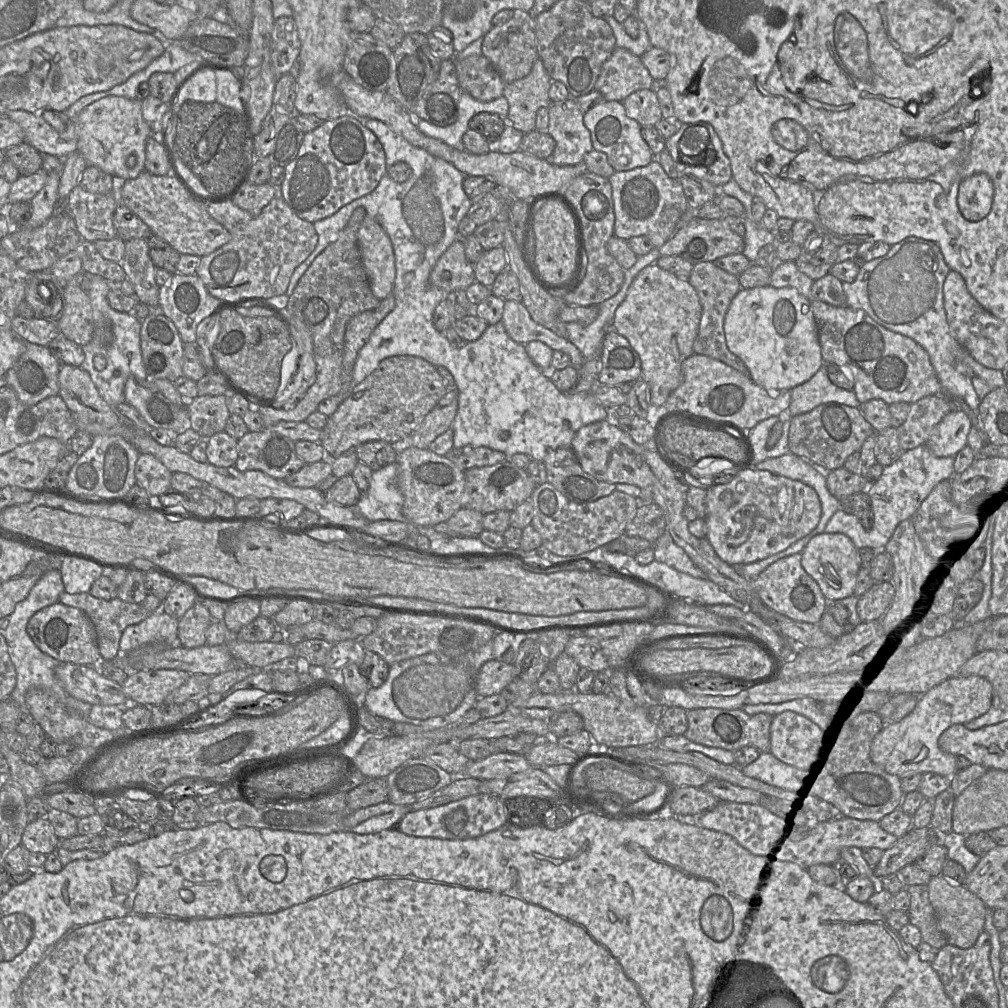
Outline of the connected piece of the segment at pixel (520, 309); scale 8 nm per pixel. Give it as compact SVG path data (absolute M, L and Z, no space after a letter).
M506 300L501 322L507 335L517 343L524 345L531 341L543 342L553 351L566 353L570 366L579 369L584 363L581 352L574 344L536 323L522 302Z

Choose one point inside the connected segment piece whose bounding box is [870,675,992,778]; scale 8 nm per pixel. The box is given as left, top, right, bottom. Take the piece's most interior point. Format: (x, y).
(909, 746)

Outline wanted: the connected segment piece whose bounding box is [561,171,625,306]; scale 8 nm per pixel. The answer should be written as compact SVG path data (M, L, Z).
M584 171L563 188L582 220L587 252L585 278L575 291L565 293L562 297L561 301L565 305L599 305L614 296L623 284L625 270L607 250L607 242L614 235L615 223L612 187L608 179L592 172Z

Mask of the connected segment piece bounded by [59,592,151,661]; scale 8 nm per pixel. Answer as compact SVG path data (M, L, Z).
M63 592L59 602L84 612L94 625L102 660L112 661L119 654L119 642L126 627L138 624L149 613L142 604L127 603L118 597L104 600L88 593Z

